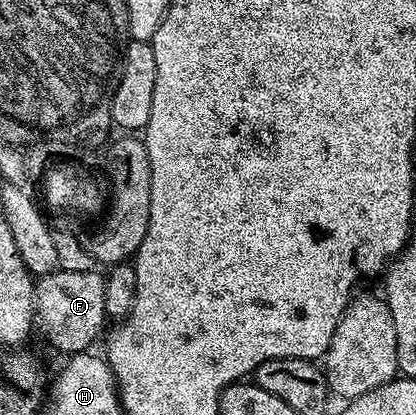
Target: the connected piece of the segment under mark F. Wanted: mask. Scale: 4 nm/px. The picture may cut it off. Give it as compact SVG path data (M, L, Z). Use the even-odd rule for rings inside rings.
M57 270L49 276L39 277L34 284L34 308L38 313L38 324L44 327L48 340L63 354L87 352L92 343L100 336L100 331L106 323L106 284L105 277L99 276L96 270L89 272L66 272Z

